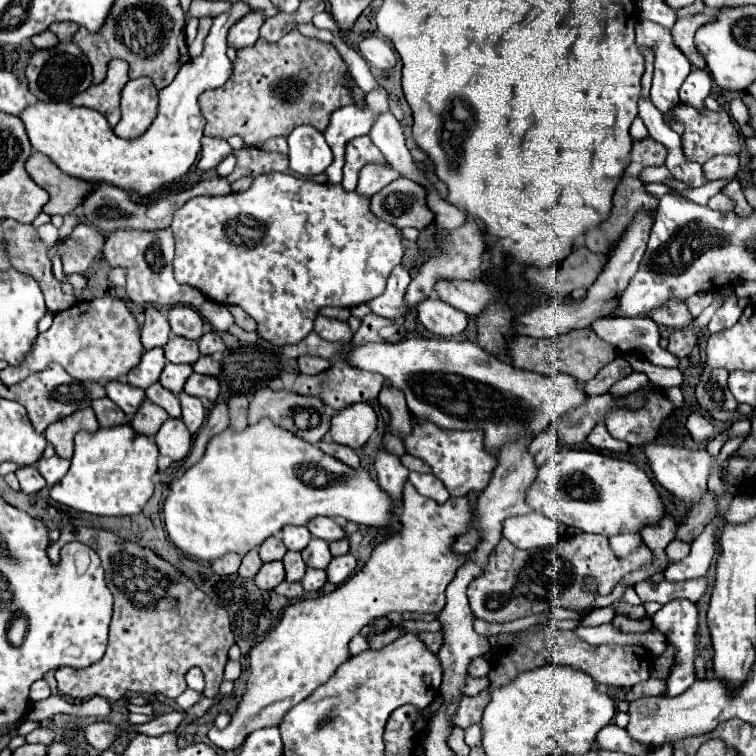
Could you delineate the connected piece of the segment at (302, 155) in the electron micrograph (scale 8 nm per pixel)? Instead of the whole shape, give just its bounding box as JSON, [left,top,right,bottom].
[289,127,333,177]

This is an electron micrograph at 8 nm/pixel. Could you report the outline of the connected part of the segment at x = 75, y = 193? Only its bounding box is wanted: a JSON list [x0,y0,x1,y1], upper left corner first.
[25,153,89,215]

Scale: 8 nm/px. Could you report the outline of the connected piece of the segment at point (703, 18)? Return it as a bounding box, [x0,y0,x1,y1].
[671,13,715,69]

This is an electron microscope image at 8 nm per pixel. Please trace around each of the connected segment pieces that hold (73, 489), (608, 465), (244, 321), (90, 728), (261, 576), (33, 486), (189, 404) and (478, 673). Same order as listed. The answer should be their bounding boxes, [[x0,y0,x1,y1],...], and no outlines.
[[51,423,159,515],[527,449,667,537],[227,305,257,331],[83,721,117,751],[255,561,285,591],[15,465,45,493],[179,391,205,433],[471,657,491,677]]

